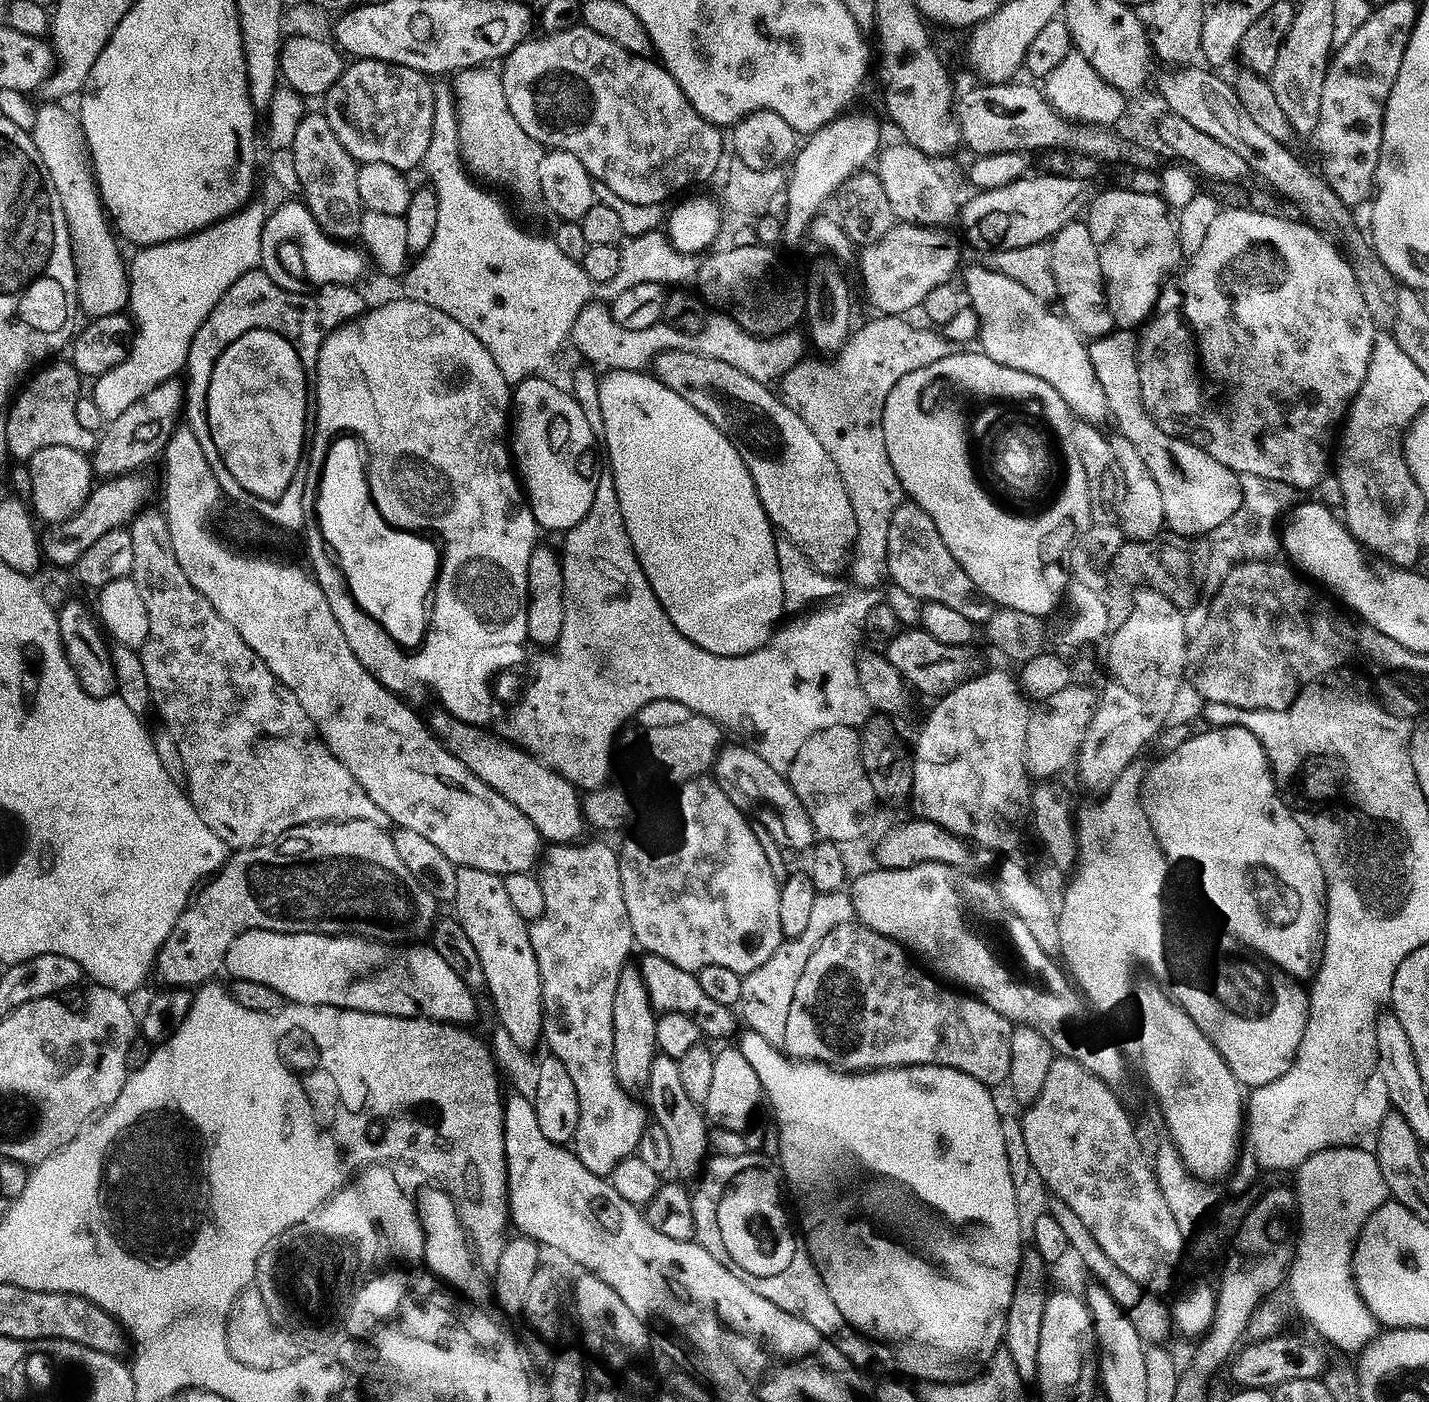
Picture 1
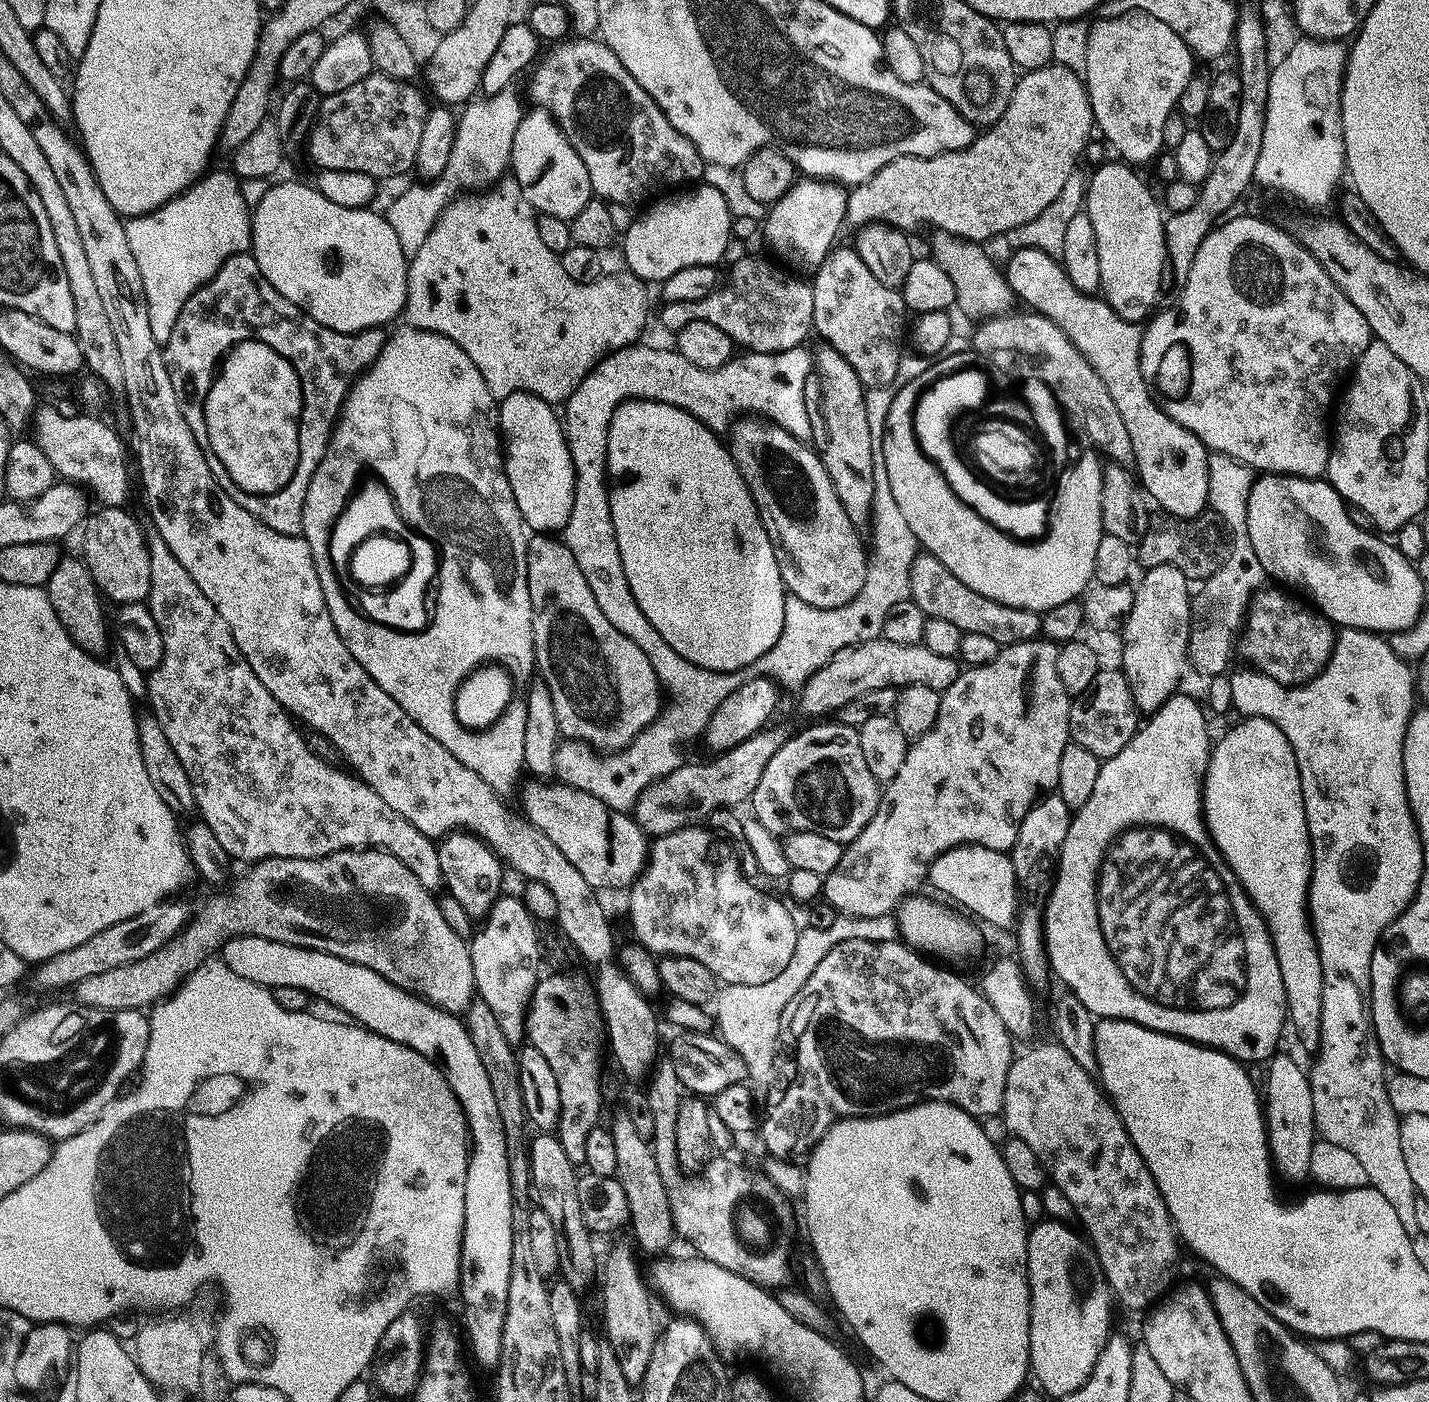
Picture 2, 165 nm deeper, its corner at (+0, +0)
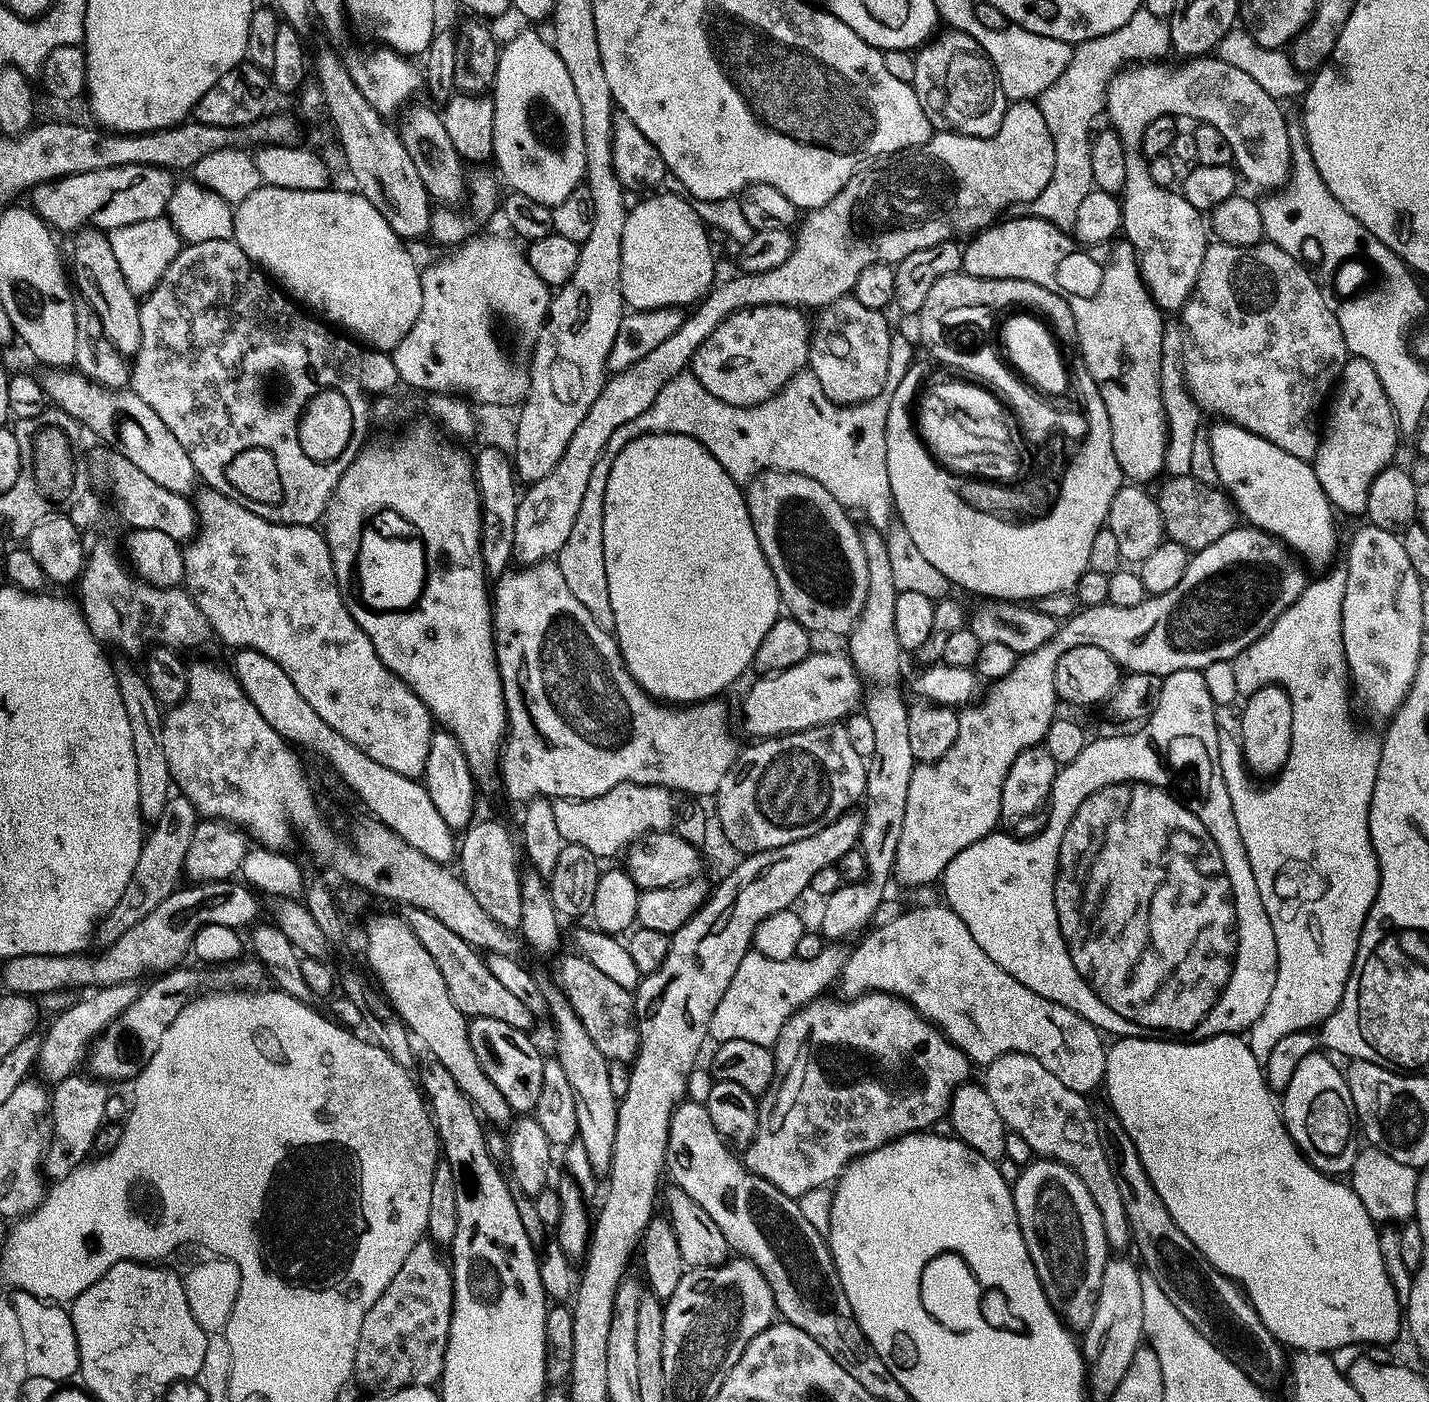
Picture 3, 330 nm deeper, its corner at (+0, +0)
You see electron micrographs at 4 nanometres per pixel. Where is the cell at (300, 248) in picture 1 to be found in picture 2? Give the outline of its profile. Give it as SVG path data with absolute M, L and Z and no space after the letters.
M276 184L270 188L261 204L254 209L251 251L256 257L262 274L268 279L270 286L274 286L274 290L278 290L278 294L282 294L287 300L294 302L294 306L298 306L307 316L314 318L314 322L318 322L338 334L359 336L360 333L369 332L372 328L384 328L388 326L391 320L397 319L399 321L404 315L404 307L408 301L408 266L410 260L409 257L402 254L402 246L398 242L398 234L394 234L394 226L390 226L387 218L381 213L379 216L376 210L367 208L346 210L342 206L334 206L334 202L330 202L330 198L326 198L322 193L317 192L315 187L308 185L307 188L304 184Z

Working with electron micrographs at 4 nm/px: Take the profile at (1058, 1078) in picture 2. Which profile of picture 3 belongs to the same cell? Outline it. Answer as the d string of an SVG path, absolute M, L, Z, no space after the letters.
M1017 1052L998 1058L987 1065L986 1087L998 1114L1002 1114L1004 1125L1014 1136L1026 1138L1037 1157L1065 1164L1086 1184L1093 1195L1105 1223L1106 1238L1112 1250L1133 1243L1132 1227L1128 1225L1126 1210L1122 1206L1122 1194L1118 1190L1116 1173L1108 1162L1108 1154L1102 1143L1101 1133L1092 1125L1092 1112L1088 1100L1074 1090L1066 1090L1042 1062Z

